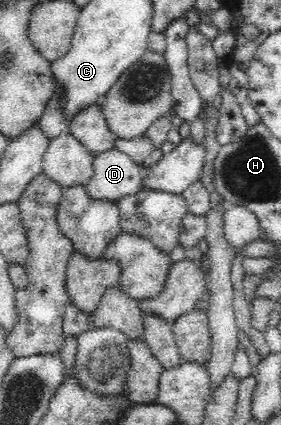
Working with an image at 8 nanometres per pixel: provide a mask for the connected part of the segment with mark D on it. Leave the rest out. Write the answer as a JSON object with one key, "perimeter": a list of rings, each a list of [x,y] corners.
{"perimeter":[[[111,148],[95,155],[93,176],[84,186],[91,198],[118,201],[127,194],[137,194],[144,186],[144,172],[119,149]]]}

